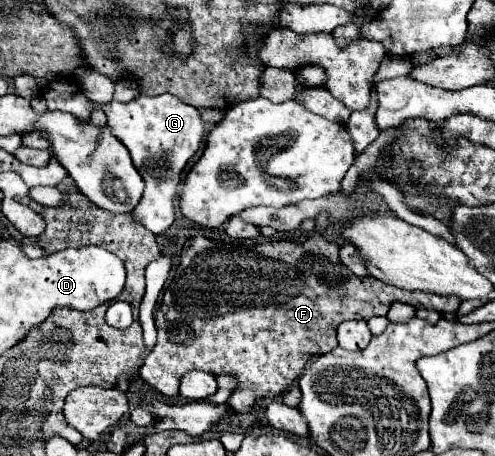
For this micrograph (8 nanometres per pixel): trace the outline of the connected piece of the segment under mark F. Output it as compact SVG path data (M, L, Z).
M321 214L321 218L317 218L317 224L315 224L315 230L311 236L297 236L293 240L279 240L279 242L257 242L253 246L243 246L239 242L225 242L225 240L211 240L211 238L205 238L205 236L195 236L195 238L189 238L183 246L183 254L181 254L181 262L175 270L175 276L171 280L171 284L167 286L163 298L161 298L161 304L157 308L157 314L155 314L155 326L157 326L157 344L155 348L147 354L147 364L141 366L139 370L139 376L151 386L155 388L159 394L163 396L179 396L179 380L185 372L189 370L203 370L203 372L211 372L211 374L233 374L237 376L239 380L239 388L233 392L233 396L229 398L229 404L235 412L247 412L257 398L277 398L279 394L285 392L287 386L293 384L295 378L301 376L303 372L303 366L307 364L307 360L311 356L317 356L317 354L323 354L323 352L329 352L333 348L337 348L337 338L335 338L335 328L337 324L345 322L345 320L369 320L371 316L387 316L389 308L393 302L405 302L405 304L411 304L411 306L425 306L425 308L433 308L437 312L457 312L459 304L455 298L441 298L437 294L421 294L421 292L407 292L407 290L397 290L395 286L389 286L389 284L383 284L379 282L377 278L373 276L365 276L365 278L359 278L355 274L351 274L347 270L347 266L339 260L339 246L335 242L329 242L321 232L329 228L329 220Z

